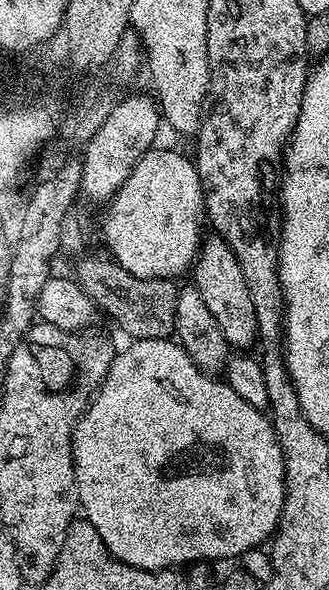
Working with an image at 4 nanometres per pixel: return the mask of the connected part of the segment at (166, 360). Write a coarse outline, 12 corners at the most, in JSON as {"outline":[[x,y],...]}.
{"outline":[[166,336],[71,437],[82,516],[167,571],[279,527],[266,412]]}

